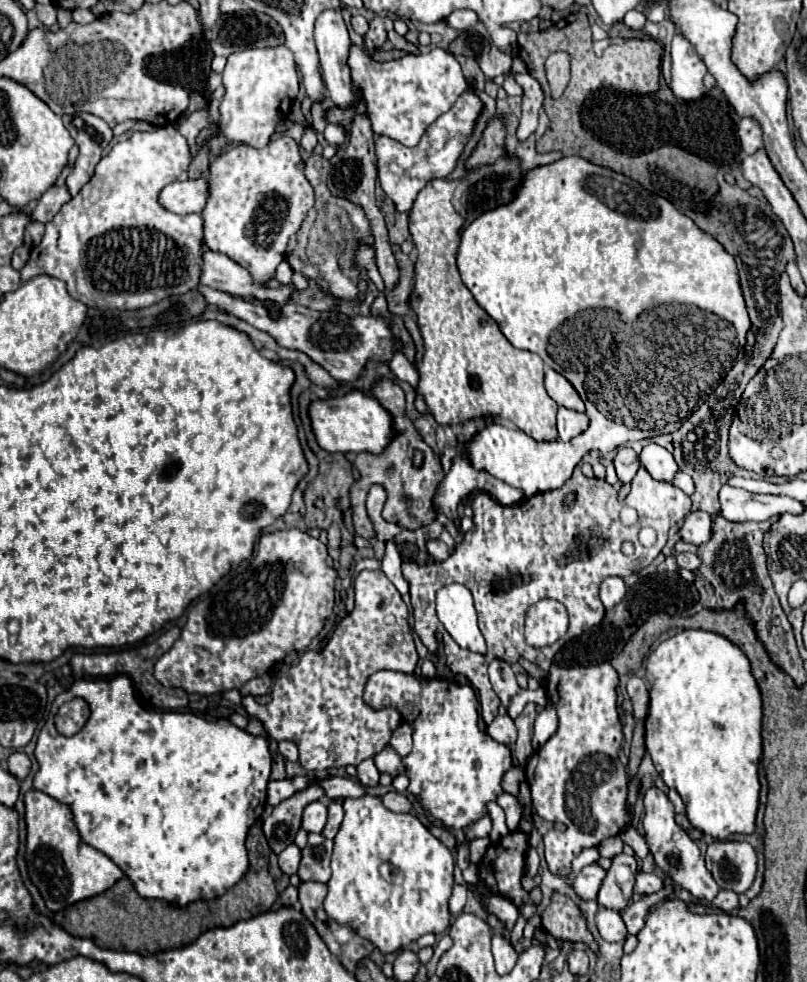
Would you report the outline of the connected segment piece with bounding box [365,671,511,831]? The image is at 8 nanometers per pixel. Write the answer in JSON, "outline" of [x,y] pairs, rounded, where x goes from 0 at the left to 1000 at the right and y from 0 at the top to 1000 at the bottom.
{"outline":[[[467,683],[457,689],[452,702],[452,714],[465,720],[489,720],[497,724],[499,732],[512,740],[512,765],[499,771],[499,779],[509,793],[507,808],[512,808],[527,824],[534,826],[537,832],[546,834],[554,844],[571,844],[581,838],[596,834],[603,826],[601,820],[613,816],[621,803],[621,791],[633,781],[633,767],[631,761],[623,757],[611,755],[601,744],[594,742],[594,726],[591,726],[591,710],[586,700],[554,696],[544,691],[522,691],[517,687],[502,687],[494,683]]]}

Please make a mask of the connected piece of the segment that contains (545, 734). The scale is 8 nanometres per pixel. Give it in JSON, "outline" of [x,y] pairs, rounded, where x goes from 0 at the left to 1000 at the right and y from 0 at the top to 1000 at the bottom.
{"outline":[[[678,716],[678,720],[665,728],[663,732],[663,748],[660,748],[660,761],[668,763],[673,761],[690,744],[693,740],[693,732],[690,732],[690,724],[683,716]]]}

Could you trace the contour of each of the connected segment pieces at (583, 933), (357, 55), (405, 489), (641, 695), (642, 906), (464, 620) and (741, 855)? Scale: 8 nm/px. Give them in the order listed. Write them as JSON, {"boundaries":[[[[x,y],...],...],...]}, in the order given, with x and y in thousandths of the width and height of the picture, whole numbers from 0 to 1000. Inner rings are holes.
{"boundaries":[[[[685,907],[678,926],[670,930],[673,946],[688,956],[725,960],[735,970],[742,970],[742,962],[732,948],[727,946],[727,938],[720,926],[710,920],[708,913]]],[[[435,46],[430,66],[435,70],[435,91],[440,97],[437,107],[405,111],[405,125],[423,127],[432,137],[437,117],[442,117],[442,107],[450,105],[462,135],[485,140],[504,150],[514,150],[527,131],[544,117],[556,113],[566,99],[581,89],[566,60],[556,52],[544,48],[524,56],[502,56],[487,62],[465,62],[447,46]]],[[[472,384],[472,386],[465,388],[460,400],[487,423],[487,439],[492,439],[492,443],[487,443],[487,451],[482,451],[482,455],[477,455],[477,459],[472,463],[442,461],[442,467],[440,467],[440,476],[447,482],[447,486],[445,486],[445,490],[437,492],[432,506],[435,506],[440,543],[452,547],[452,549],[465,549],[465,537],[462,537],[462,533],[460,533],[455,520],[452,520],[452,504],[455,504],[455,500],[462,492],[472,492],[480,498],[480,512],[477,512],[477,518],[475,518],[475,526],[480,531],[494,533],[502,539],[517,539],[517,537],[532,535],[539,529],[542,522],[537,518],[537,504],[539,504],[544,490],[551,484],[549,478],[546,478],[544,465],[524,449],[524,445],[514,437],[512,429],[502,423],[502,400],[494,394],[494,390],[489,390],[480,384]],[[514,457],[524,459],[524,476],[519,476],[519,478],[514,478],[509,474]]],[[[782,687],[779,696],[777,696],[777,706],[782,710],[784,716],[784,728],[789,734],[799,732],[802,724],[804,724],[804,704],[799,700],[799,693],[792,691],[789,687]]],[[[824,901],[822,905],[817,905],[817,907],[807,909],[807,911],[797,911],[792,918],[787,918],[784,922],[779,922],[770,930],[772,932],[772,938],[777,942],[777,948],[782,952],[789,952],[797,946],[797,942],[799,942],[799,934],[804,930],[804,924],[809,924],[809,922],[824,918],[824,915],[831,915],[834,913],[834,907],[836,907],[834,901]]],[[[569,594],[551,596],[542,604],[542,628],[571,659],[603,667],[603,657],[594,643],[591,624],[586,618],[586,608],[579,598],[571,598]]],[[[884,856],[876,863],[874,879],[893,905],[923,909],[936,897],[938,871],[923,856]]]]}

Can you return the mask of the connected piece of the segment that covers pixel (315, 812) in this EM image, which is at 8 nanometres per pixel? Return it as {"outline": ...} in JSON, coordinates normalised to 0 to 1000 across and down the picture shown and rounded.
{"outline":[[[388,816],[375,826],[375,844],[380,848],[398,848],[405,838],[405,820],[398,816]]]}

